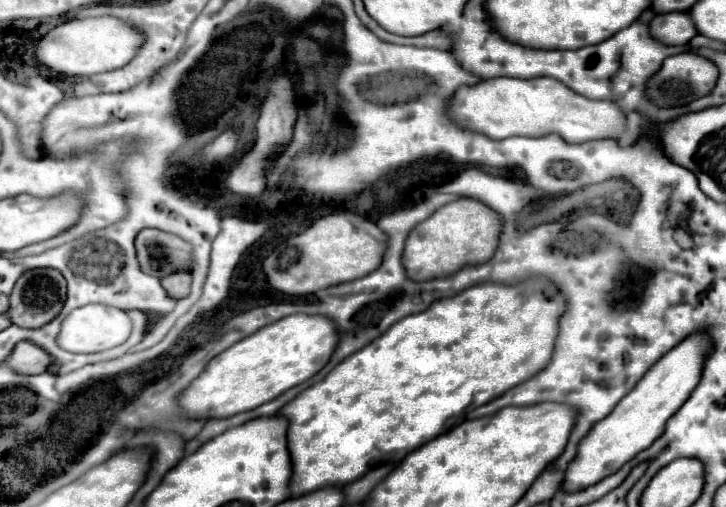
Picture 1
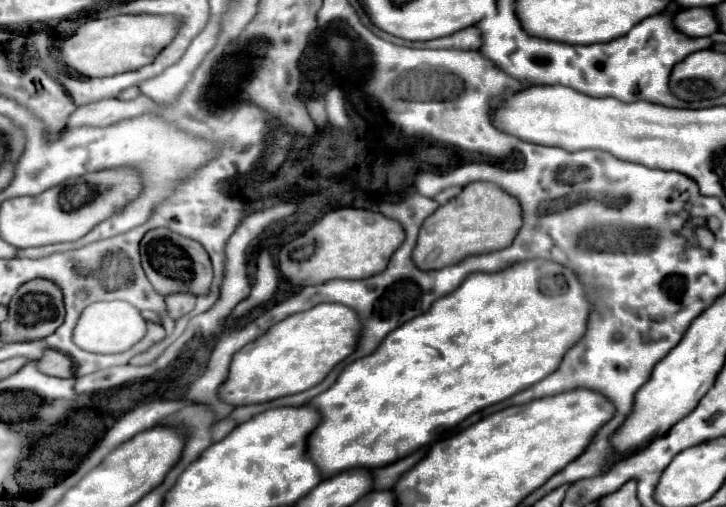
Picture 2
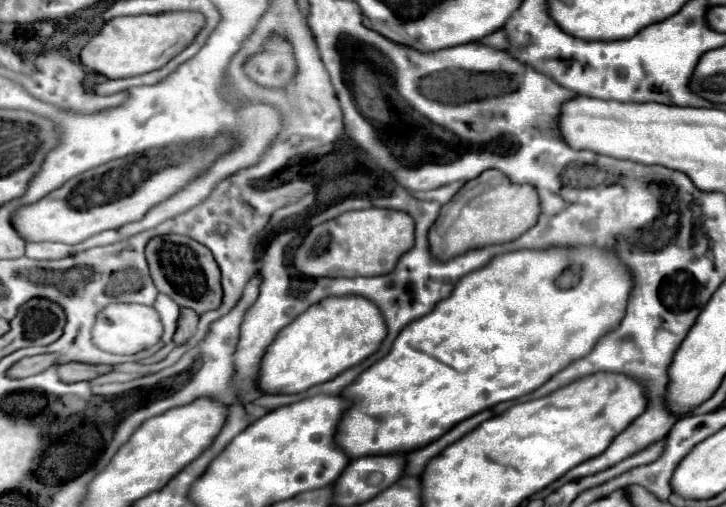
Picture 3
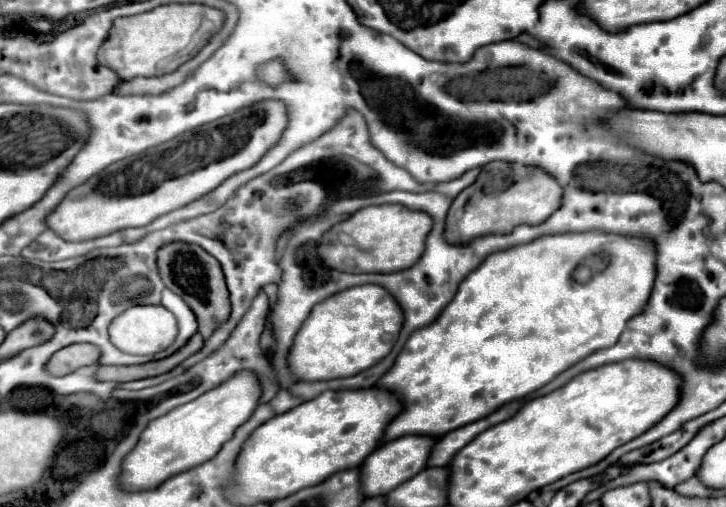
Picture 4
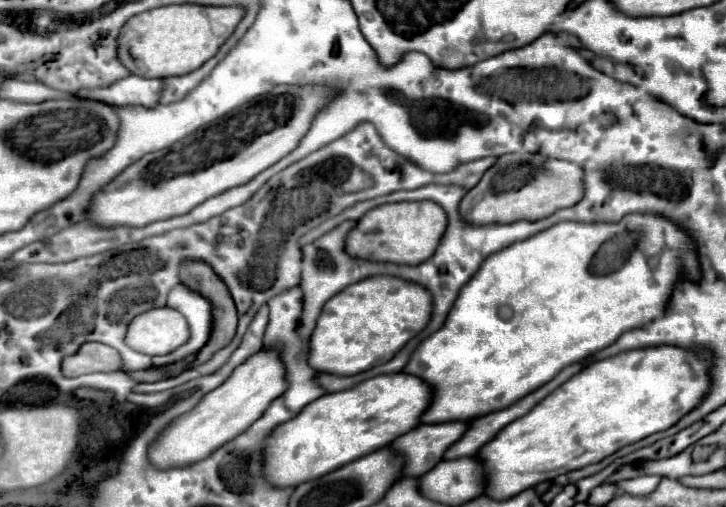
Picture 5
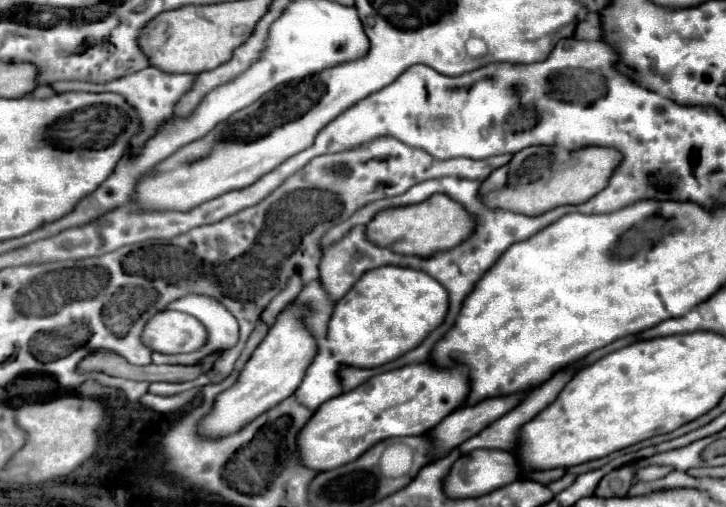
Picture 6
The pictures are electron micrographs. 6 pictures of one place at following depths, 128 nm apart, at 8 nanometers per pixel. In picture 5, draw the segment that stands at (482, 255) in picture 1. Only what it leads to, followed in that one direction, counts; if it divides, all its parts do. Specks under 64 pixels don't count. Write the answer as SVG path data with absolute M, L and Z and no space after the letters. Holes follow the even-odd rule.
M506 154L506 156L500 156L498 162L482 176L476 188L468 190L468 194L460 202L460 212L464 212L464 216L468 216L472 224L494 224L494 222L508 224L512 220L540 220L560 208L574 206L584 196L582 176L584 176L584 170L578 164L572 164L566 160L548 158L544 154Z

